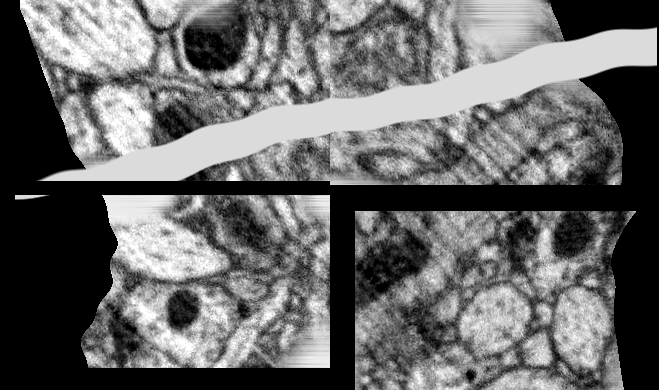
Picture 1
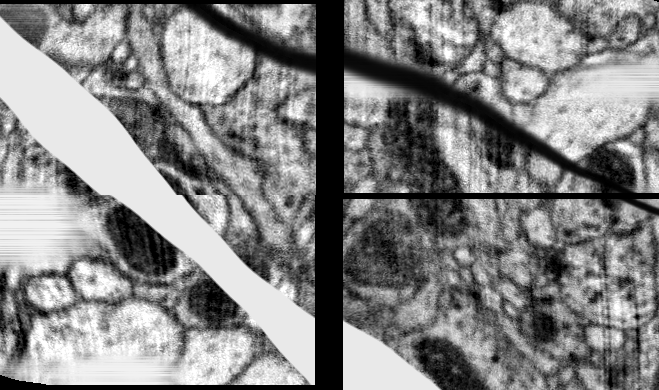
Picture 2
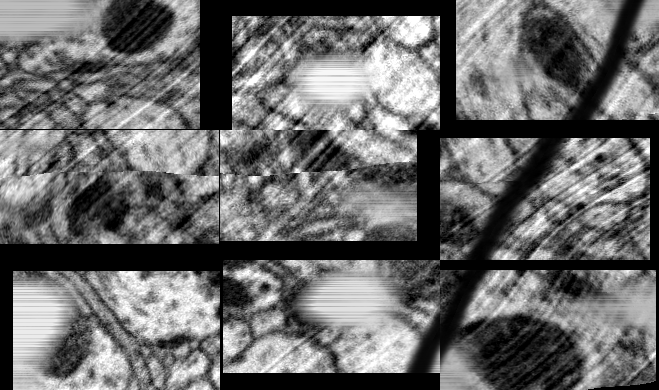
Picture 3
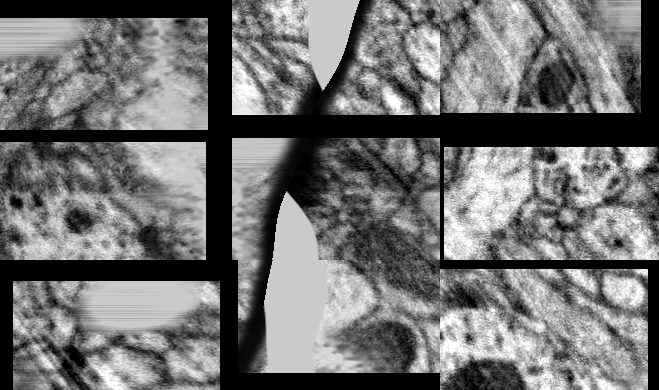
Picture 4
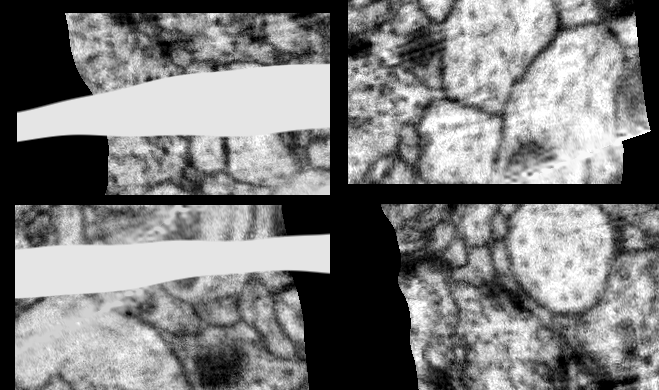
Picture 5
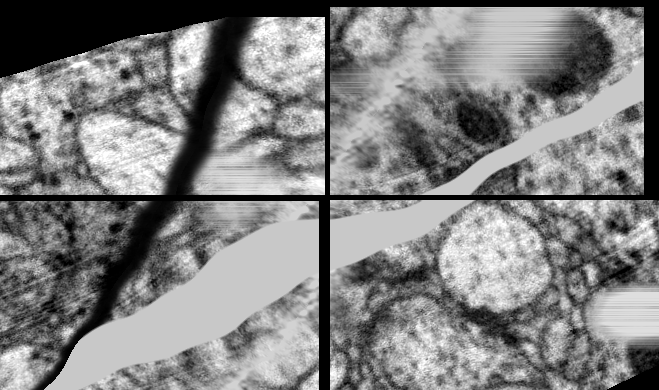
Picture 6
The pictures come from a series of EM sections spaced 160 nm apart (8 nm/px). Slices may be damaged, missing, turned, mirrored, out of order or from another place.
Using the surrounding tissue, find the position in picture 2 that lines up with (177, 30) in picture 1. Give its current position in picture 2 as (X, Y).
(130, 288)

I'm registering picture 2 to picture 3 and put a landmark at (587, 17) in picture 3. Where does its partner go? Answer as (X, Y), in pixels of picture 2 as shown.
(656, 165)

